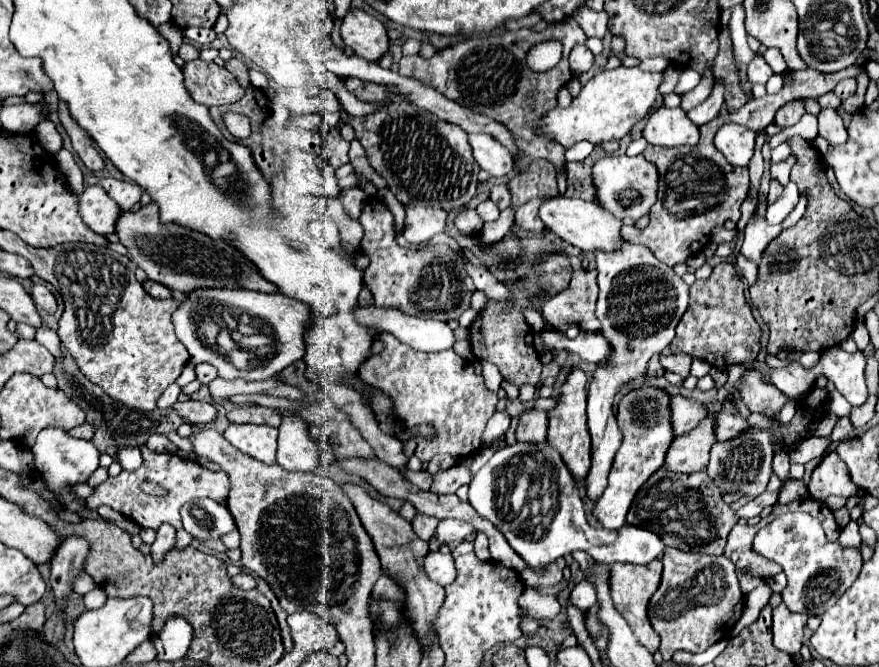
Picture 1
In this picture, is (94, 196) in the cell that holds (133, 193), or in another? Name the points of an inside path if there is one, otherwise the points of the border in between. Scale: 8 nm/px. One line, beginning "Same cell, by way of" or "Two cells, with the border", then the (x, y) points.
Two cells, with the border (85, 186), (102, 187), (102, 189), (104, 189), (104, 191), (107, 191), (107, 194), (114, 201), (116, 201), (116, 203), (123, 210)

